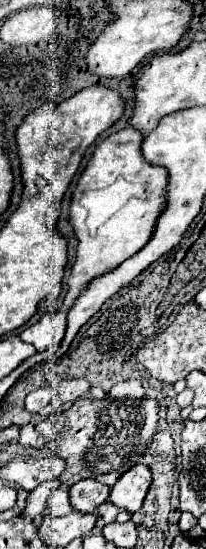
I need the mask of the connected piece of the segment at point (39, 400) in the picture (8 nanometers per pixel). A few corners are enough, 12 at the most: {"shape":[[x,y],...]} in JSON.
{"shape":[[52,386],[30,392],[26,410],[40,412],[54,398]]}

